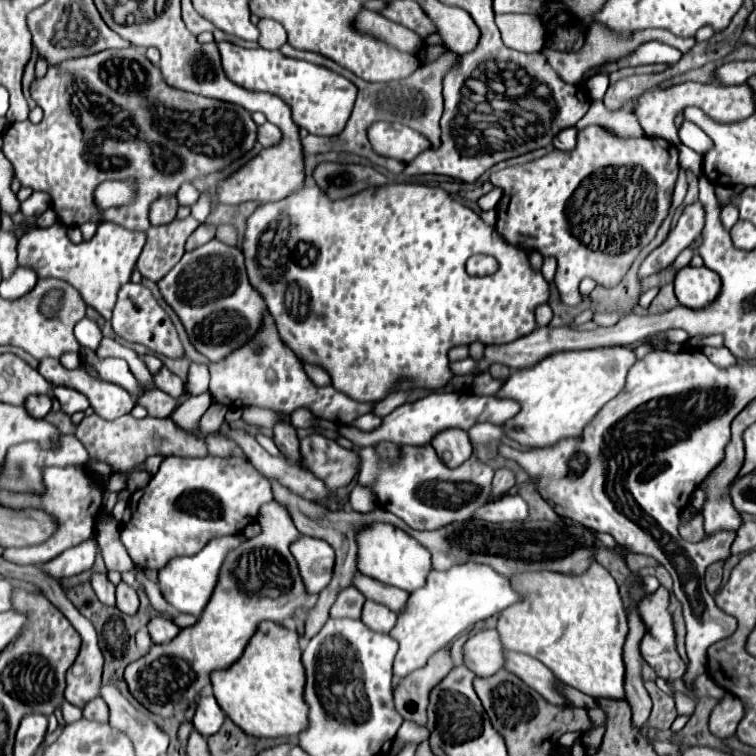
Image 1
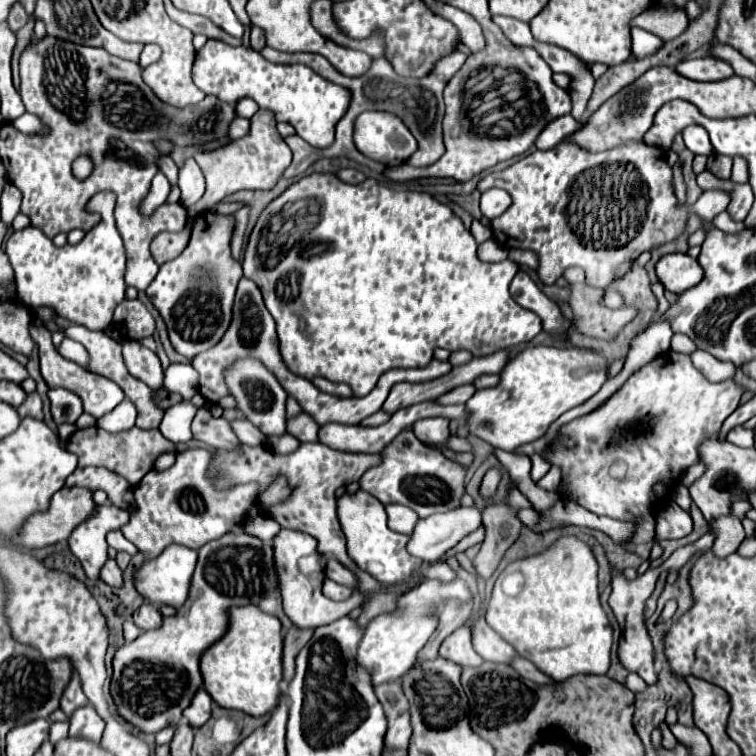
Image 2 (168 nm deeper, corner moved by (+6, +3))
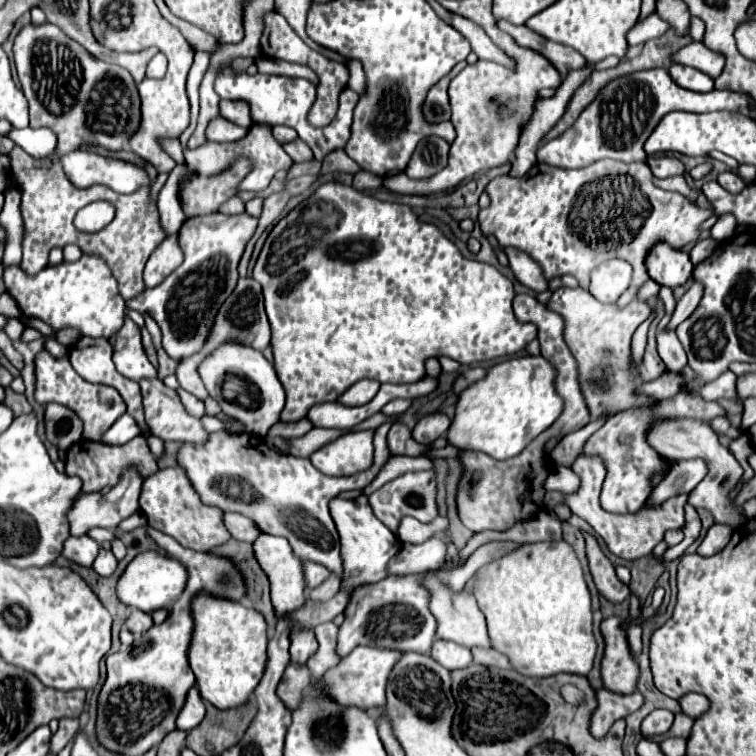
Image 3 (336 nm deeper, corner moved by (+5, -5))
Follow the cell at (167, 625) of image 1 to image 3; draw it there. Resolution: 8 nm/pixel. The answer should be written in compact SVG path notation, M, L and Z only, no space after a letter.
M132 611L132 615L126 619L126 627L134 633L134 635L142 635L146 633L150 627L154 625L152 615L150 613L142 613L142 611Z

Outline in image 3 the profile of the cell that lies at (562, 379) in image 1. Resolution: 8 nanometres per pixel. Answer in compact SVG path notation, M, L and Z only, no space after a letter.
M524 355L494 365L488 375L460 393L456 417L446 433L450 445L466 451L482 451L494 459L520 455L564 411L564 399L556 391L558 371L542 355Z

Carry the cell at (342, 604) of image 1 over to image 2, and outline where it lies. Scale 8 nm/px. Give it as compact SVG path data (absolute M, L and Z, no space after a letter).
M325 579L325 583L323 583L323 593L325 593L325 597L329 597L329 599L333 599L333 601L345 601L345 599L349 599L351 597L351 589L349 587L345 587L345 585L337 585L335 581L331 581L331 579Z

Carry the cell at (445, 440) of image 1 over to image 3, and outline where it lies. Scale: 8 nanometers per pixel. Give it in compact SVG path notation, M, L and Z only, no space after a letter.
M432 413L432 415L426 415L422 417L414 431L412 431L412 437L418 441L418 443L432 443L436 441L438 437L442 437L450 427L450 419L444 415L444 413Z

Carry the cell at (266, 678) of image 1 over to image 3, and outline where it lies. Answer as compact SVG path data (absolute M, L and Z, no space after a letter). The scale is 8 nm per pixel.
M214 597L194 599L194 641L190 645L190 667L196 675L200 695L218 709L236 709L250 701L266 671L266 619L242 603Z

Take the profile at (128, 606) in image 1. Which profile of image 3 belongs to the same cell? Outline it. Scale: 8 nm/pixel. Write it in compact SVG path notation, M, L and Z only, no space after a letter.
M102 549L102 553L98 555L98 559L94 561L92 569L94 569L94 571L100 575L100 577L110 577L110 575L116 571L116 565L118 565L118 561L114 559L112 551Z

